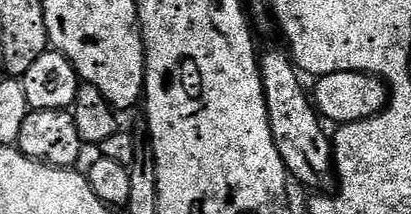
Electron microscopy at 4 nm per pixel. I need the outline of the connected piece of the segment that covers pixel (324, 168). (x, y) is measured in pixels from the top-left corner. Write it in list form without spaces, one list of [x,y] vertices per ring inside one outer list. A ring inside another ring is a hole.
[[[270,51],[262,53],[259,60],[262,86],[264,87],[265,105],[268,107],[268,123],[272,127],[272,139],[276,143],[276,151],[280,151],[280,159],[284,163],[287,174],[294,177],[302,185],[314,189],[310,191],[326,191],[335,184],[336,177],[332,172],[332,137],[329,132],[322,130],[323,118],[318,116],[317,109],[300,83],[301,76],[290,55],[285,51]]]

